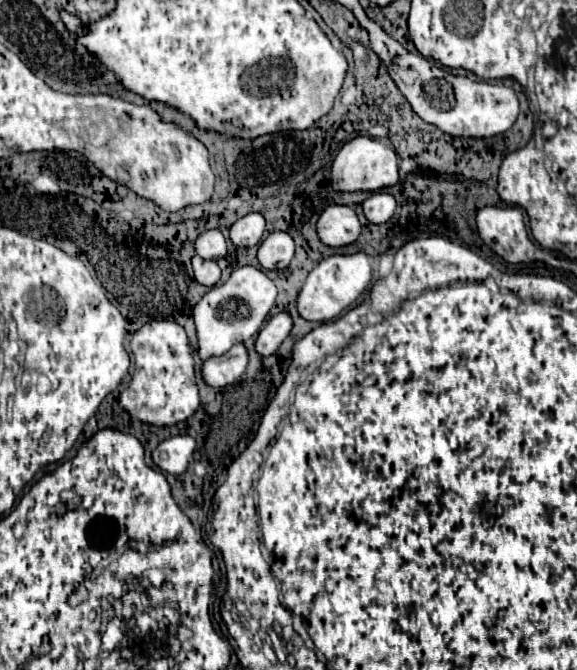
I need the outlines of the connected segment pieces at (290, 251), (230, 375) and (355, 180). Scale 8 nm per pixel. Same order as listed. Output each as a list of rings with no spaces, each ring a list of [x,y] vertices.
[[[272,232],[258,250],[258,260],[266,270],[284,270],[294,258],[294,240],[286,232]]]
[[[236,344],[224,356],[206,360],[204,368],[202,368],[202,376],[204,376],[206,384],[210,384],[214,388],[222,388],[222,386],[228,386],[234,380],[238,380],[242,376],[242,372],[246,370],[246,366],[248,366],[246,346]]]
[[[358,136],[346,142],[332,162],[332,186],[334,190],[340,190],[340,192],[356,192],[356,190],[376,192],[376,190],[394,186],[396,182],[398,182],[396,152],[390,146],[384,146],[382,142],[368,136]]]

